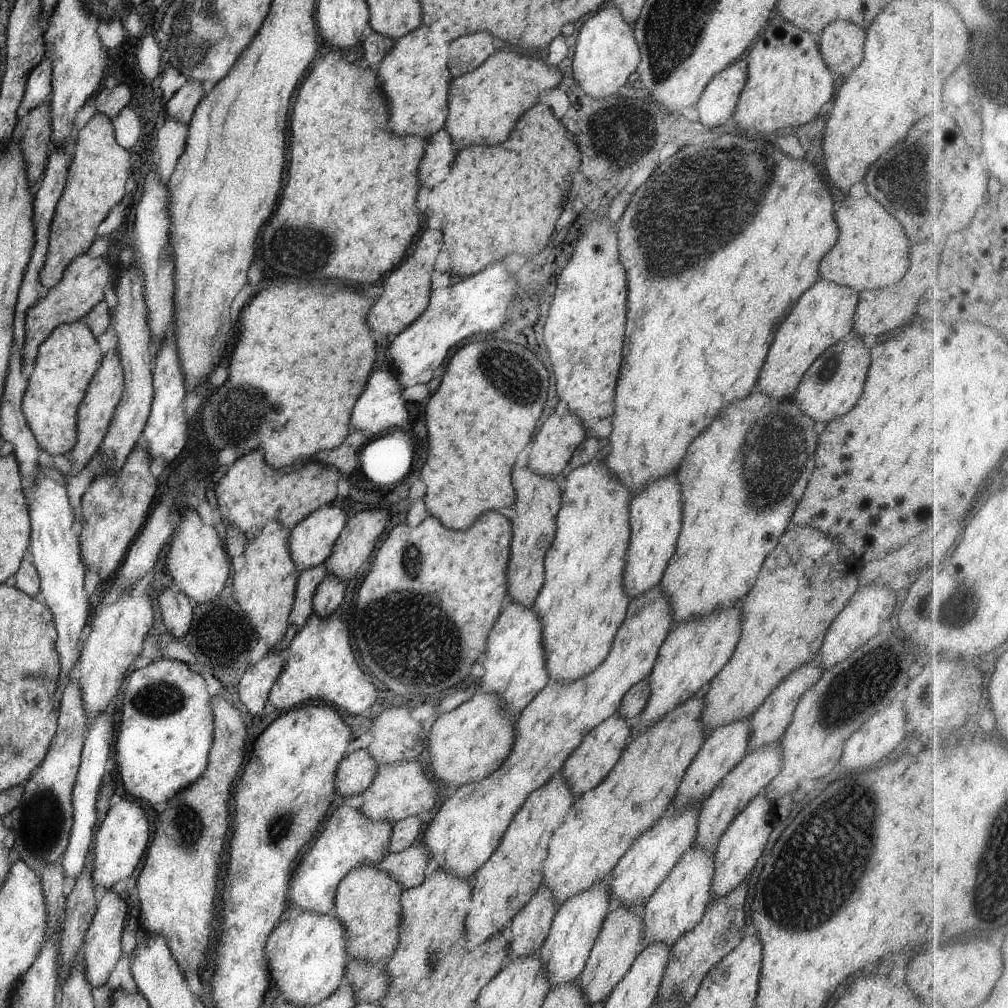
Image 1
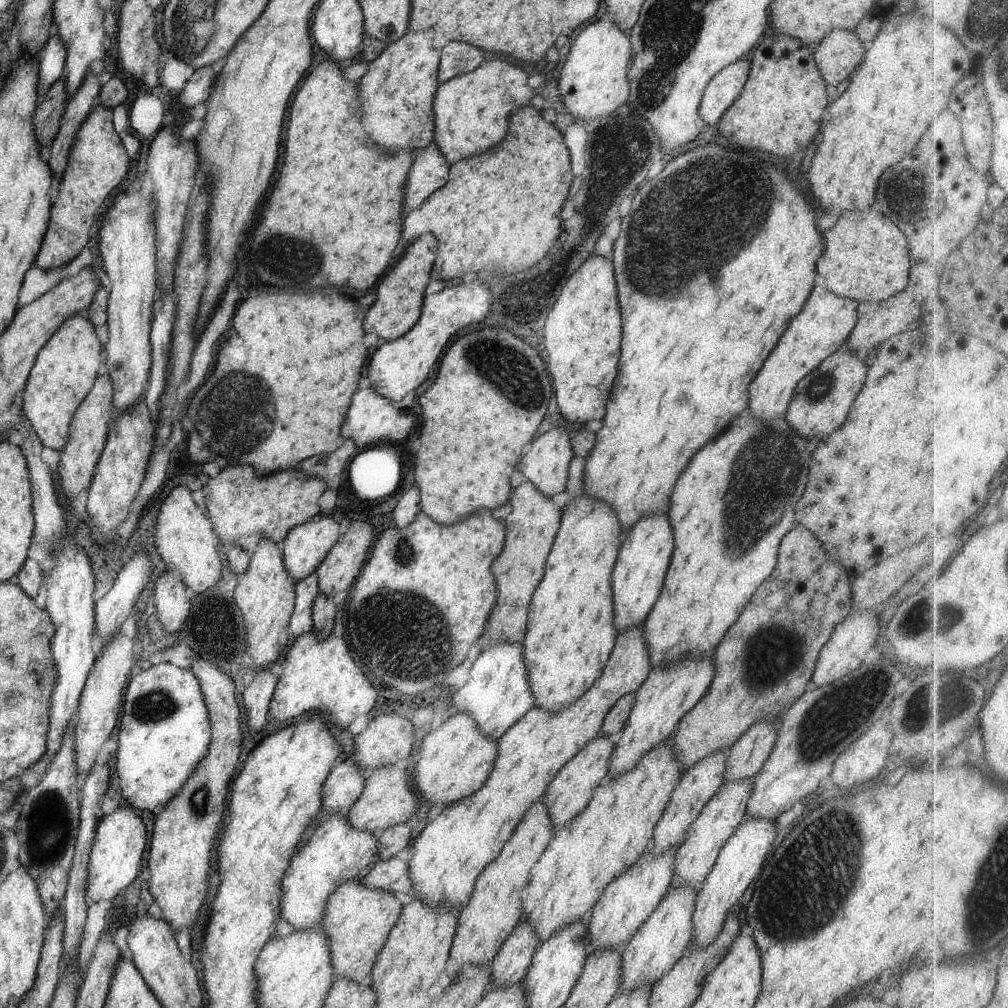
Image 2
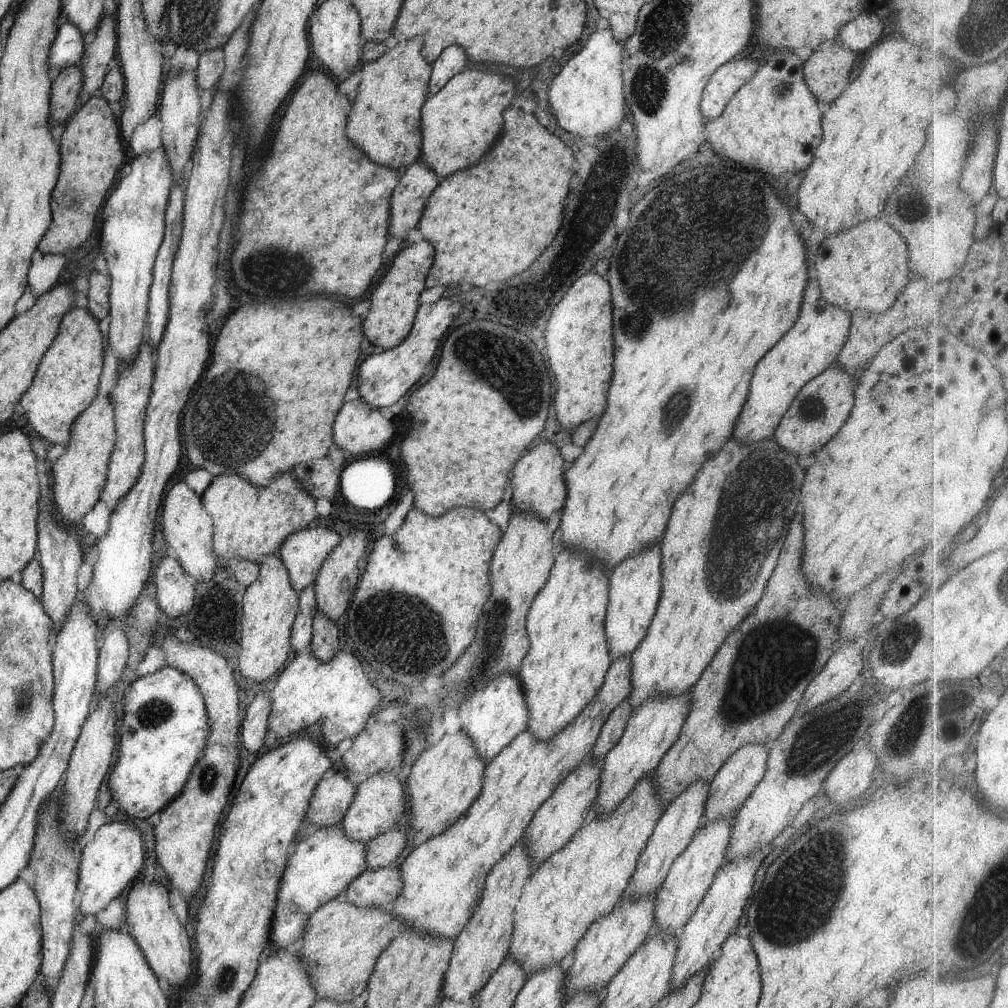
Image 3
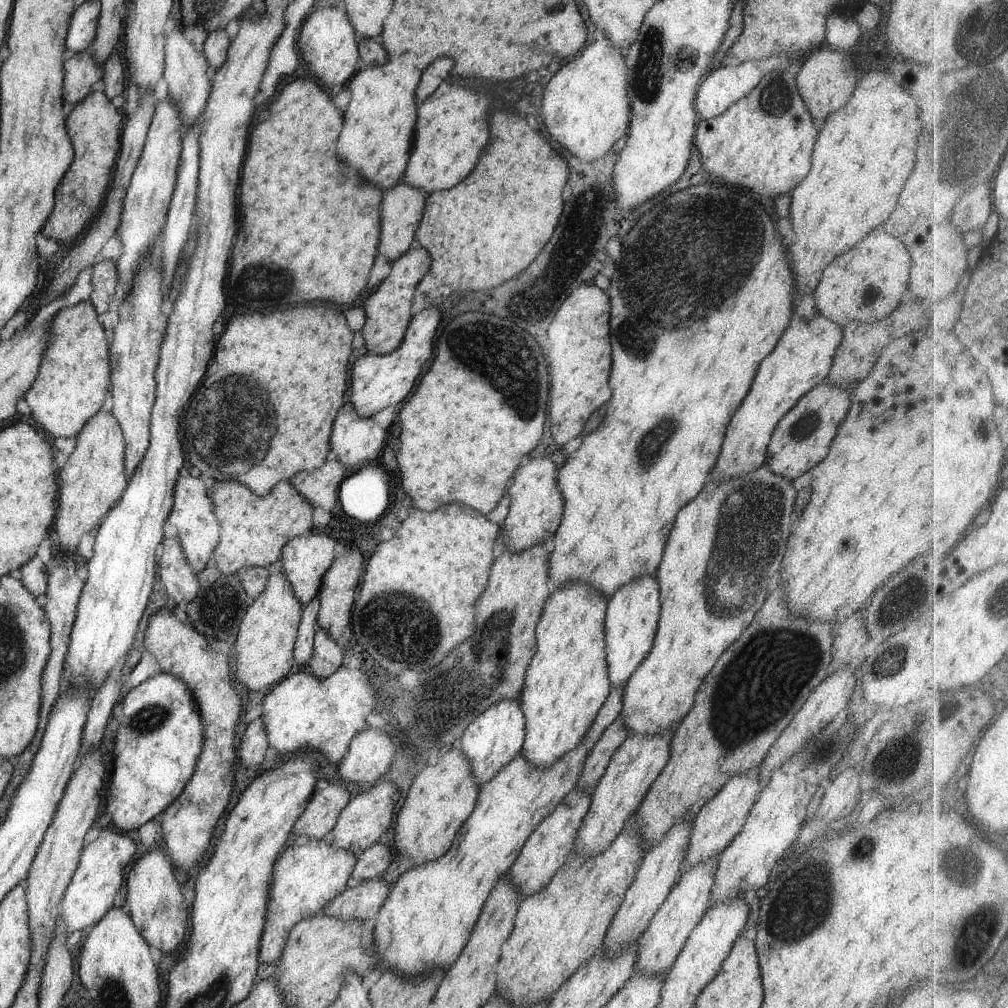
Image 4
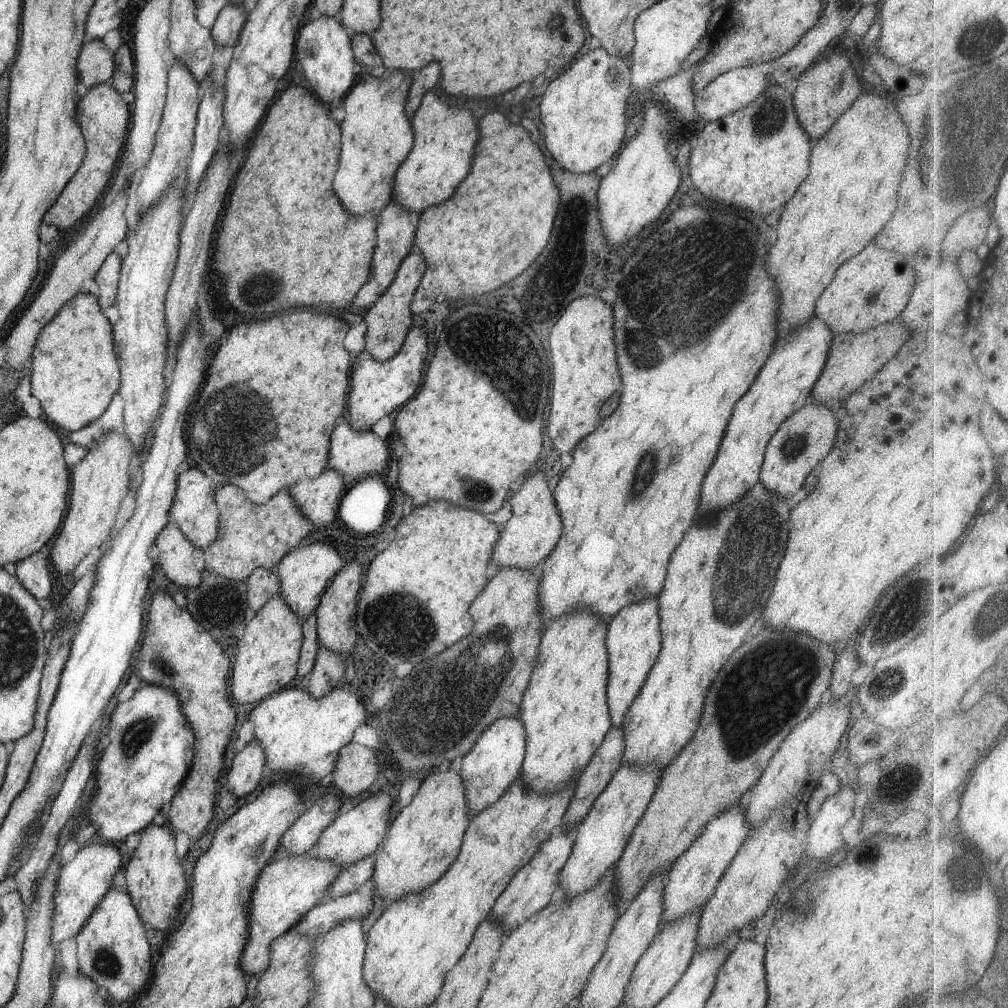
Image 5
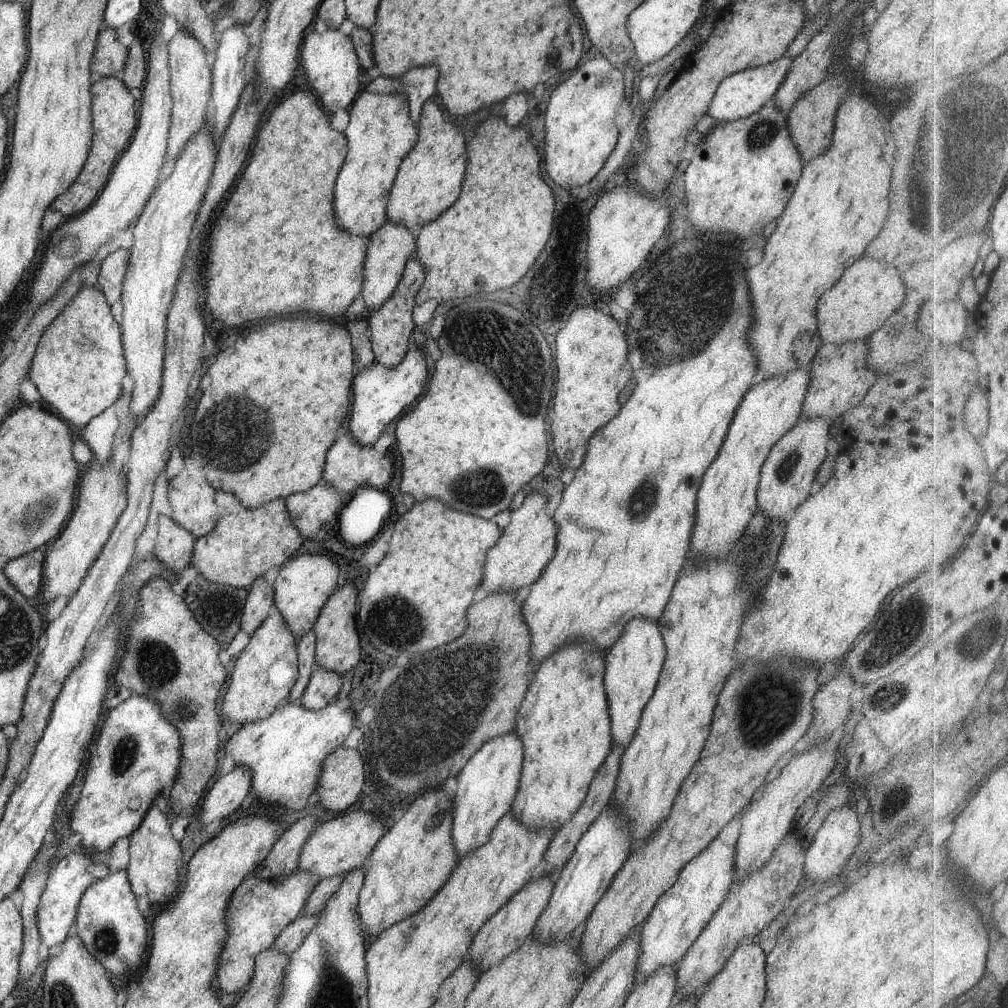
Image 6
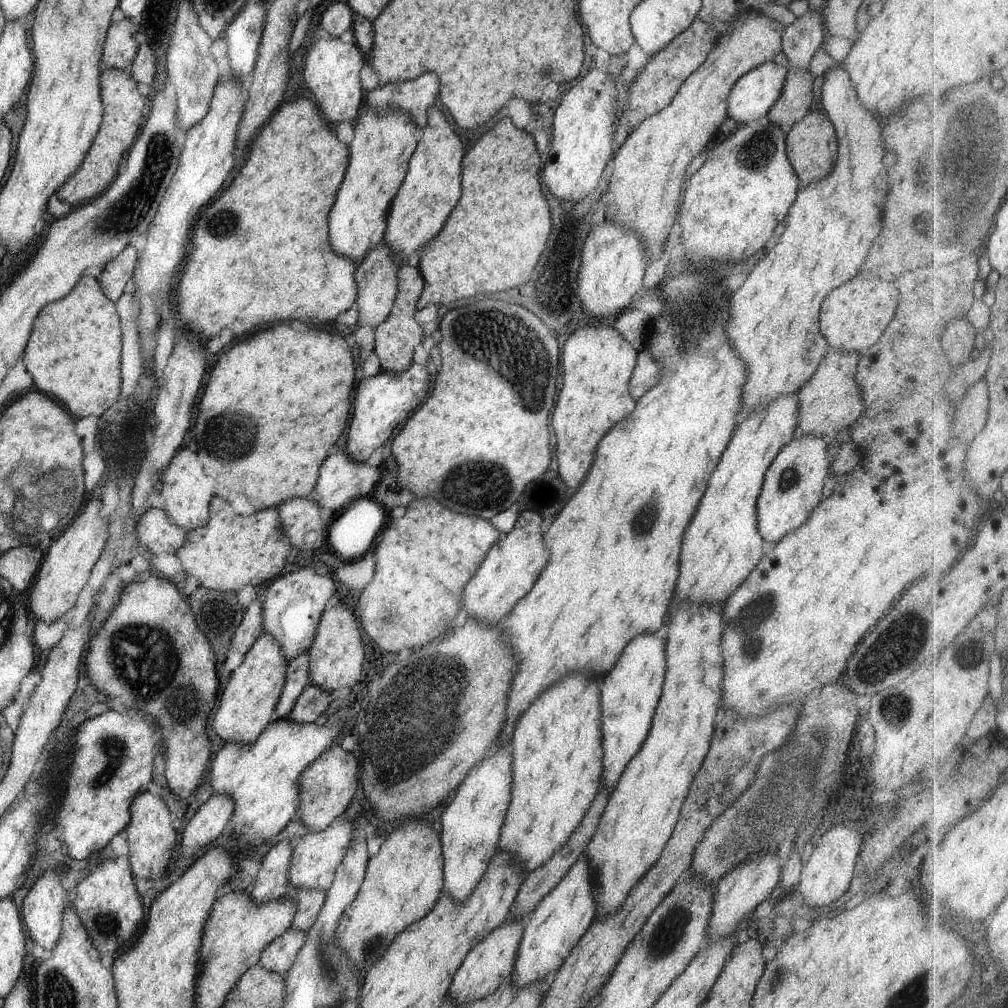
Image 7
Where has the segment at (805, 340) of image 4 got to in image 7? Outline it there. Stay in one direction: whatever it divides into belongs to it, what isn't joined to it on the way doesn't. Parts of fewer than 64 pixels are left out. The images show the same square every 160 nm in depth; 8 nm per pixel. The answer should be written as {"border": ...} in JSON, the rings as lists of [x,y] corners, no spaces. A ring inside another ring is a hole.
{"border":[[[784,394],[784,396],[778,396],[776,400],[770,400],[764,406],[758,406],[754,412],[743,416],[736,426],[728,447],[708,480],[708,487],[698,504],[694,518],[684,532],[684,540],[682,540],[684,544],[680,554],[680,576],[676,584],[678,602],[692,600],[702,605],[708,602],[724,605],[760,563],[764,554],[762,552],[764,540],[760,537],[757,528],[757,499],[760,496],[766,470],[778,456],[778,452],[796,436],[799,408],[797,394]]]}

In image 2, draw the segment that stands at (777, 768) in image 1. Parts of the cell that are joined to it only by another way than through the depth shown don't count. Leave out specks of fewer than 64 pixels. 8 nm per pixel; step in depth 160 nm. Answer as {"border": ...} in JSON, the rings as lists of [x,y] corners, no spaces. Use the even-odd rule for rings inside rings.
{"border":[[[752,779],[738,782],[726,781],[706,803],[700,816],[688,828],[684,842],[678,846],[675,852],[672,887],[677,889],[688,886],[691,889],[700,890],[706,876],[710,874],[715,865],[720,849],[736,832],[738,825],[745,820],[747,802],[753,786]]]}

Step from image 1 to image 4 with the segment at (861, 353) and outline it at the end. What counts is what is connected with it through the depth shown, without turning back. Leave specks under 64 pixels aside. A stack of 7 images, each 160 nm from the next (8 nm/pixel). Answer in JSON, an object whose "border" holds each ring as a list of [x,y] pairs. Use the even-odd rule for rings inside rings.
{"border":[[[828,380],[810,389],[777,423],[768,443],[765,464],[791,483],[827,458],[839,424],[844,420],[850,401],[846,391]]]}

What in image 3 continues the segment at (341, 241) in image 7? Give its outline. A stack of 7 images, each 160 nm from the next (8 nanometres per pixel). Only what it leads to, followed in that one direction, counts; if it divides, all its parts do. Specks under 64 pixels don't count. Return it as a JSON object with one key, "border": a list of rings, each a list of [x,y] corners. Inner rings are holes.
{"border":[[[410,40],[410,44],[398,44],[398,48],[389,45],[381,57],[360,65],[362,80],[348,116],[346,134],[376,164],[398,170],[419,160],[422,105],[429,95],[436,94],[450,80],[450,76],[462,72],[466,66],[466,54],[458,46],[446,48],[432,66],[430,60],[434,60],[434,56],[438,56],[434,48],[418,48],[418,44]]]}

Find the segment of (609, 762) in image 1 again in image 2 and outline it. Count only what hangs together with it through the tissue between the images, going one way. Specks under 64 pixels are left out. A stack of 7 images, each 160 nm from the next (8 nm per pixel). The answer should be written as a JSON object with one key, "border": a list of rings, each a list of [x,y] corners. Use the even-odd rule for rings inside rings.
{"border":[[[602,735],[592,739],[574,758],[560,769],[545,790],[541,801],[546,805],[554,828],[565,825],[592,800],[595,788],[609,777],[609,762],[614,750],[614,739]]]}

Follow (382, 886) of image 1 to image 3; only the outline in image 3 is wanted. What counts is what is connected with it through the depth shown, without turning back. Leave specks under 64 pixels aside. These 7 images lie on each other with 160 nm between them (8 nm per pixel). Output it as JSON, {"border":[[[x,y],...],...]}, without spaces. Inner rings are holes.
{"border":[[[340,898],[332,899],[310,915],[302,937],[302,948],[297,956],[317,992],[318,999],[330,999],[339,1003],[352,1002],[366,993],[370,976],[374,972],[378,956],[403,930],[403,920],[394,917],[389,908],[358,907]]]}

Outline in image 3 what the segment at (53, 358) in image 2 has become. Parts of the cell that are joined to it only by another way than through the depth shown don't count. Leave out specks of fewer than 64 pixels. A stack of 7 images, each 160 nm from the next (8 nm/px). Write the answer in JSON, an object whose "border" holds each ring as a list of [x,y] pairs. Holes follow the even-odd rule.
{"border":[[[94,270],[88,279],[87,308],[74,306],[61,320],[59,334],[52,346],[45,352],[36,378],[28,391],[22,395],[20,406],[36,434],[51,444],[68,446],[72,435],[73,422],[88,408],[98,392],[98,382],[102,374],[102,352],[104,340],[98,328],[98,320],[109,314],[109,290],[111,280],[108,275]]]}

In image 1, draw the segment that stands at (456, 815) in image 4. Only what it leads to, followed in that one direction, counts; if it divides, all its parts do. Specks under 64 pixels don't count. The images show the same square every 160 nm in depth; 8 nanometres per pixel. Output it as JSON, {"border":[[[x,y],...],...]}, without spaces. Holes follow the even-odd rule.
{"border":[[[482,693],[482,694],[475,694],[470,700],[463,702],[458,706],[456,709],[445,713],[441,716],[439,716],[434,724],[431,727],[431,731],[429,732],[429,736],[427,736],[427,744],[428,744],[428,752],[430,753],[430,770],[432,774],[434,774],[434,780],[439,784],[440,788],[443,786],[447,786],[447,788],[458,788],[461,786],[464,786],[468,783],[475,783],[479,780],[482,780],[483,778],[486,778],[487,776],[490,776],[491,772],[494,772],[495,769],[500,768],[502,764],[504,764],[504,761],[506,760],[506,757],[510,754],[511,748],[513,747],[514,741],[515,741],[515,720],[516,717],[512,717],[509,713],[505,712],[505,707],[501,706],[501,699],[491,693],[490,695],[488,693]]]}

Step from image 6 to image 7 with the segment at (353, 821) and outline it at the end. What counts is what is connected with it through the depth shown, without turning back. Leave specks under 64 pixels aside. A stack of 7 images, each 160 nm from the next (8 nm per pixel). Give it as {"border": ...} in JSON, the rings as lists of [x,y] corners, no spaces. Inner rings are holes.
{"border":[[[342,815],[321,832],[310,832],[294,840],[295,852],[290,860],[289,884],[298,889],[320,888],[328,891],[335,878],[336,868],[342,863],[346,852],[350,850],[350,840],[354,840],[357,824],[342,818]]]}

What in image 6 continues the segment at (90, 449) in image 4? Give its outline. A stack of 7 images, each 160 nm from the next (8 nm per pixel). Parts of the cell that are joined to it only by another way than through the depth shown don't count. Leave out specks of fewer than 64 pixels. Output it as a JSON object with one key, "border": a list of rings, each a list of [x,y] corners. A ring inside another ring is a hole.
{"border":[[[113,458],[108,464],[92,463],[82,468],[82,481],[78,484],[78,507],[70,516],[65,531],[52,544],[52,551],[46,554],[42,568],[42,594],[46,604],[58,596],[70,599],[85,581],[94,560],[98,559],[113,533],[116,520],[127,506],[127,483],[122,480],[123,472],[115,468]]]}

